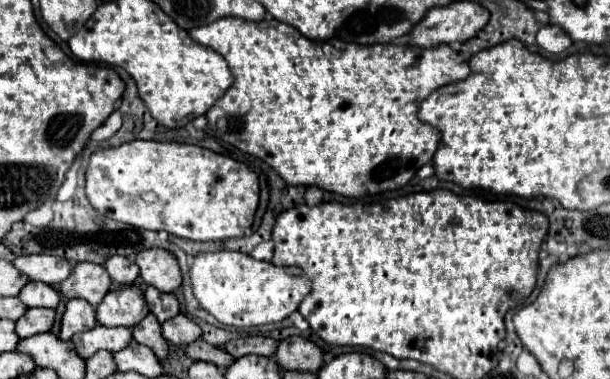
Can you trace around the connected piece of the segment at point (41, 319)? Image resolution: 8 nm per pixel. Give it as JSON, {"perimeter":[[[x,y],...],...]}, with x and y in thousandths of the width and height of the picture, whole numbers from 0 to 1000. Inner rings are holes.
{"perimeter":[[[44,815],[44,826],[28,842],[28,884],[34,894],[61,884],[61,879],[77,879],[84,873],[90,852],[90,815]]]}

